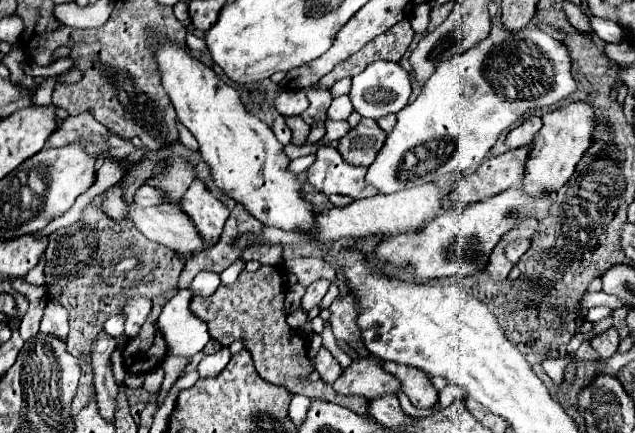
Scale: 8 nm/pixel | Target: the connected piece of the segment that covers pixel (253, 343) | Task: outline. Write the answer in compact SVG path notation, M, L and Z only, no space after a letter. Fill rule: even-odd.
M260 266L256 272L242 270L236 284L220 286L210 298L192 298L190 308L200 320L206 322L210 336L222 346L230 346L232 340L244 340L246 350L252 354L256 372L266 382L284 386L290 394L304 394L310 398L334 402L366 416L366 408L362 408L366 400L362 396L342 396L326 382L322 384L306 380L308 374L314 372L314 368L306 358L306 338L286 324L284 296L286 290L282 282L282 272L276 266Z

